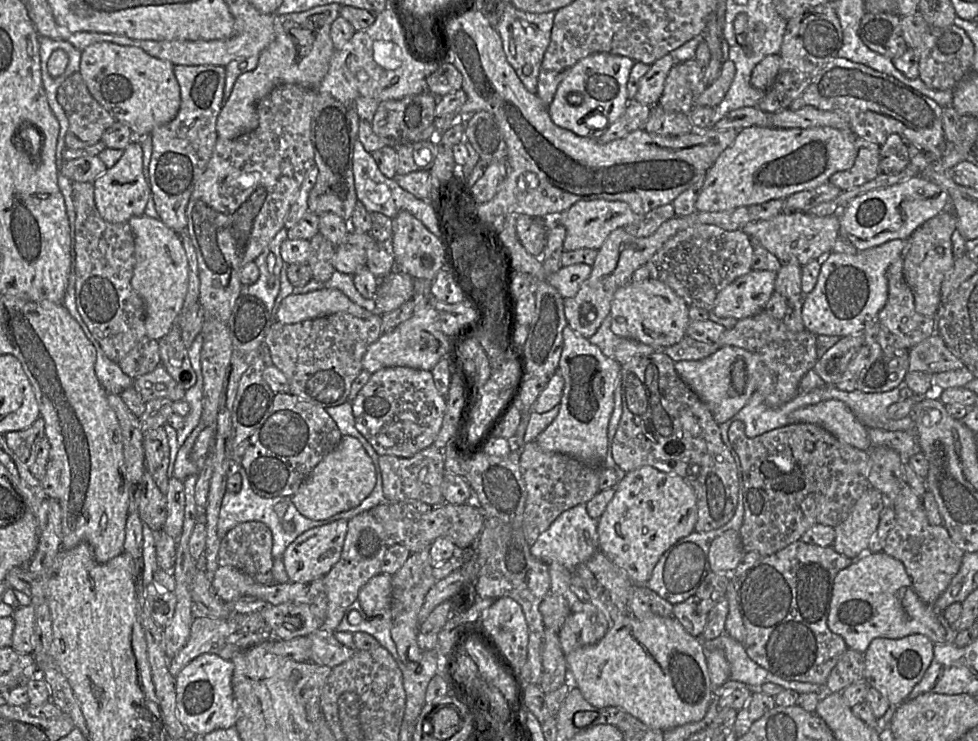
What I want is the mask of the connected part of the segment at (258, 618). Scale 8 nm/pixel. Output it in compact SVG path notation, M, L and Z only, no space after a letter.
M260 611L233 613L227 619L196 617L192 622L187 643L170 663L170 672L175 678L185 666L201 654L214 654L231 660L240 652L276 639L278 638L275 637L272 629L267 625Z

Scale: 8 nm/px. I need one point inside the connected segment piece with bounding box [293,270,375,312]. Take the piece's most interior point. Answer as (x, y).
(344, 282)

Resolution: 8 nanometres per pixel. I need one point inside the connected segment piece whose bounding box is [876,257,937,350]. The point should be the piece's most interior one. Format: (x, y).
(899, 316)

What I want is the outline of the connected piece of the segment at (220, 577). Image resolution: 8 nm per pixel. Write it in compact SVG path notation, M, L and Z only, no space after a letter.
M232 566L218 567L210 579L215 593L224 602L243 597L245 585L256 583L247 573Z

